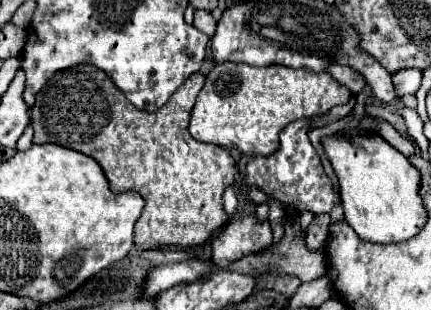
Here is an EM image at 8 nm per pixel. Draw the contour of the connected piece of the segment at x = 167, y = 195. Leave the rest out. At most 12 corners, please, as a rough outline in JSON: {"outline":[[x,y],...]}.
{"outline":[[95,65],[57,71],[33,143],[139,191],[139,249],[201,245],[225,225],[227,149],[199,143],[193,73],[157,113]]}

